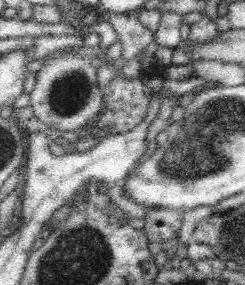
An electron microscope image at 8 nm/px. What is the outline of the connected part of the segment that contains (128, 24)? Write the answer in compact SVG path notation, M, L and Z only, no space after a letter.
M110 16L109 22L113 25L118 36L118 41L122 44L120 60L129 61L139 55L144 48L151 44L153 31L145 28L138 16Z

